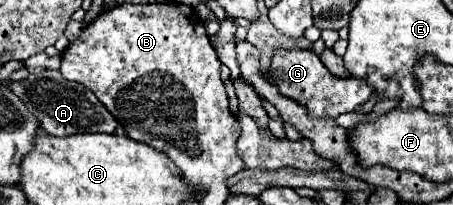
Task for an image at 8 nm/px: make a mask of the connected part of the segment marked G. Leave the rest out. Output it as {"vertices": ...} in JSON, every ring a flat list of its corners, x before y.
{"vertices":[[277,49,271,57,271,67,267,71,267,81,279,87,279,93,301,103,307,107,309,117,339,117,349,111,357,111,359,105,363,105,373,89,367,85,367,81,357,77,339,79,329,73,327,67,323,67,321,59,311,49]]}

